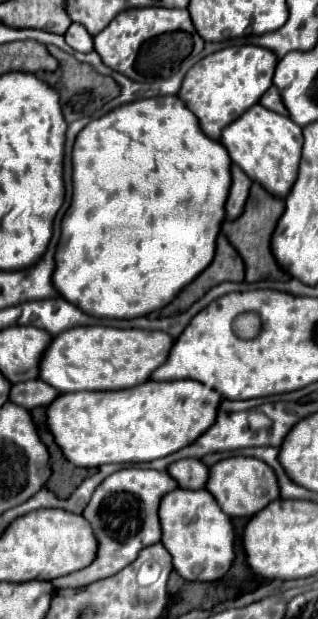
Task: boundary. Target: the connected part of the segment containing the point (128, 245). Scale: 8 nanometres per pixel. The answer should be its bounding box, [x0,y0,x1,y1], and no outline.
[53,95,231,319]

